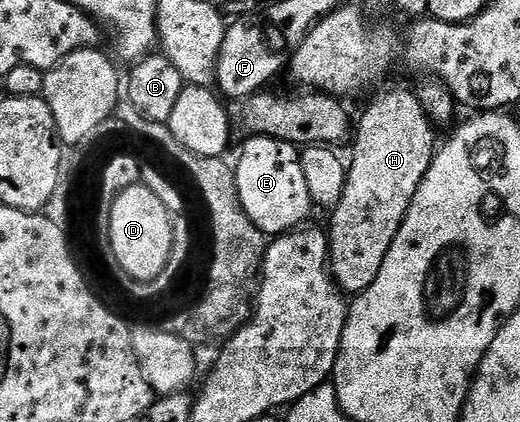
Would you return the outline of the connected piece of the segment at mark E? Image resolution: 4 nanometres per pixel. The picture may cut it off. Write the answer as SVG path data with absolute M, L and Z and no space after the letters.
M249 137L235 160L235 183L239 203L255 227L266 235L292 233L304 226L315 206L307 187L307 175L303 175L301 149L291 143L283 143L270 137Z

